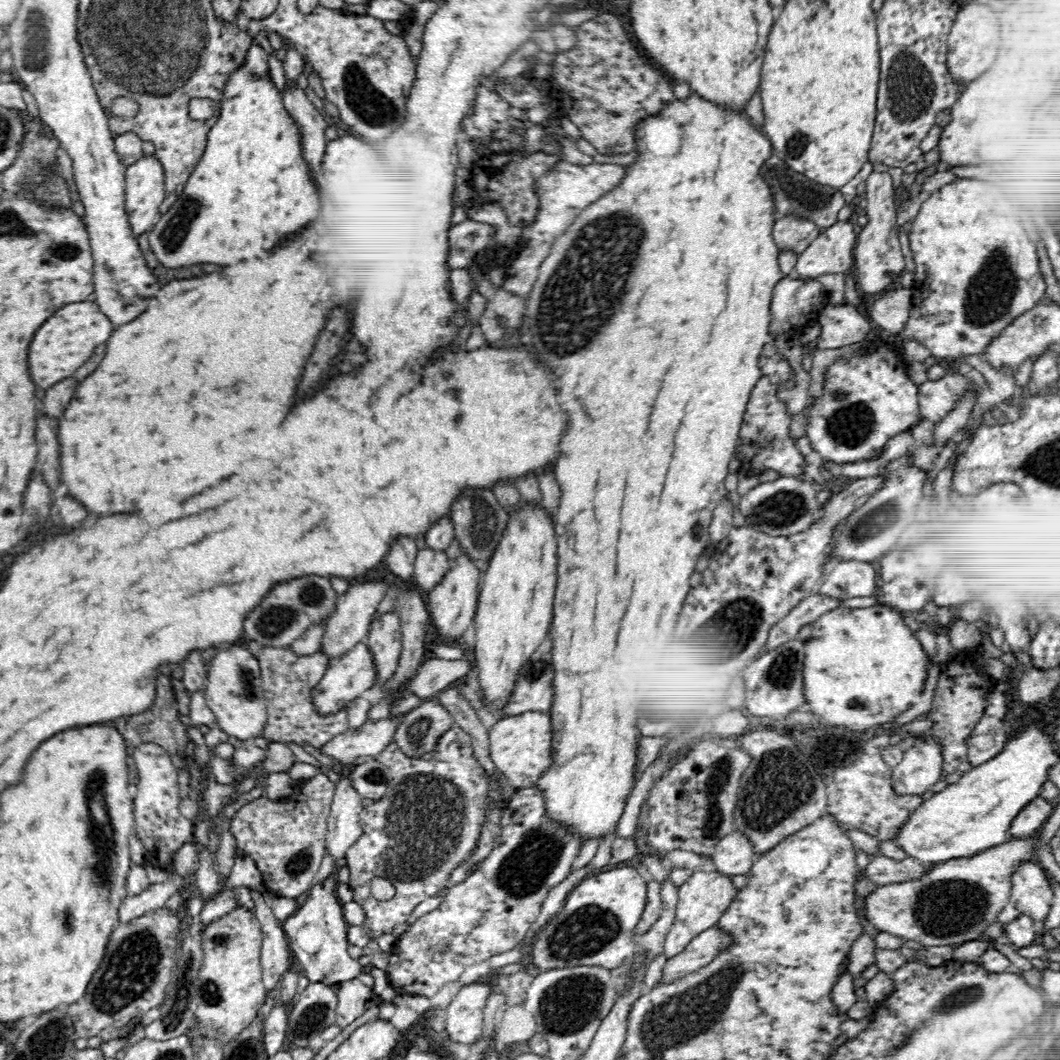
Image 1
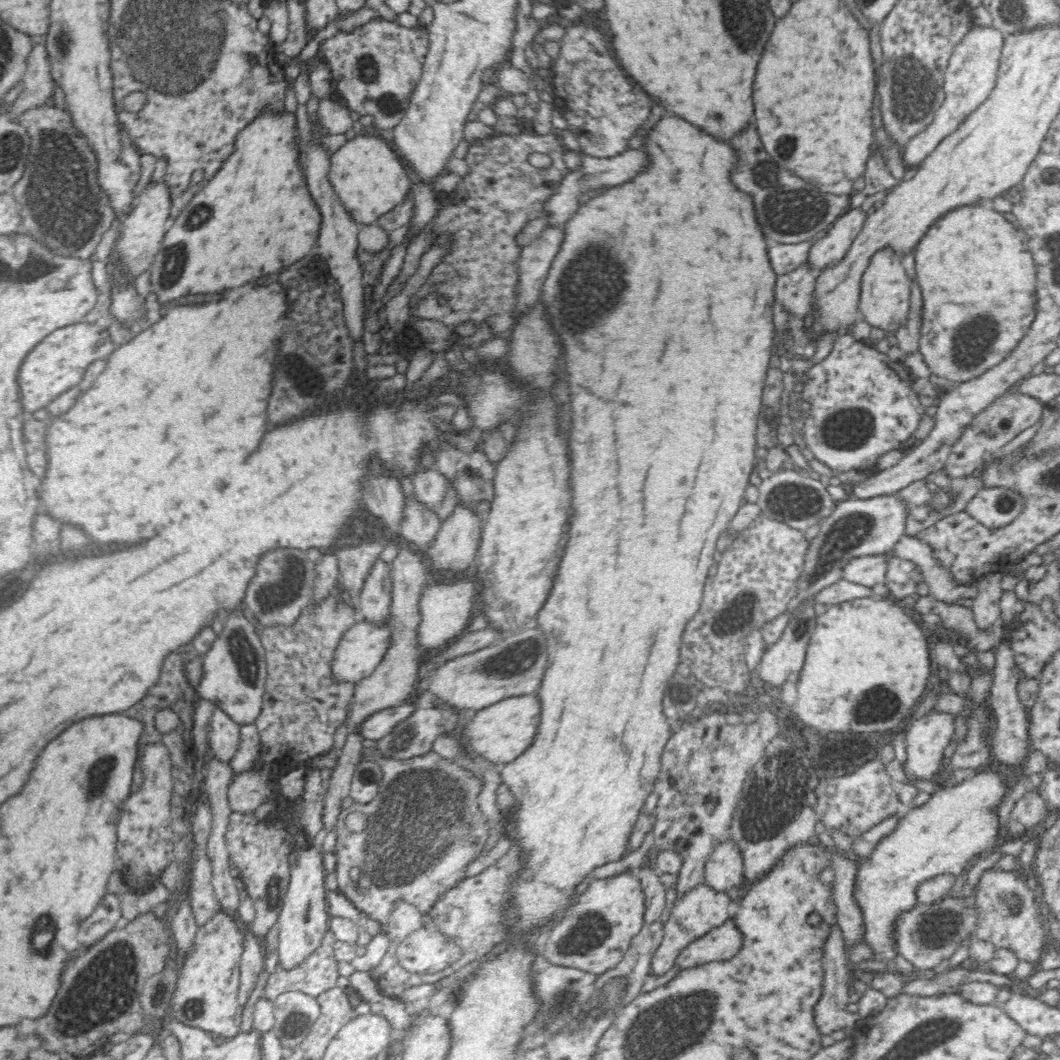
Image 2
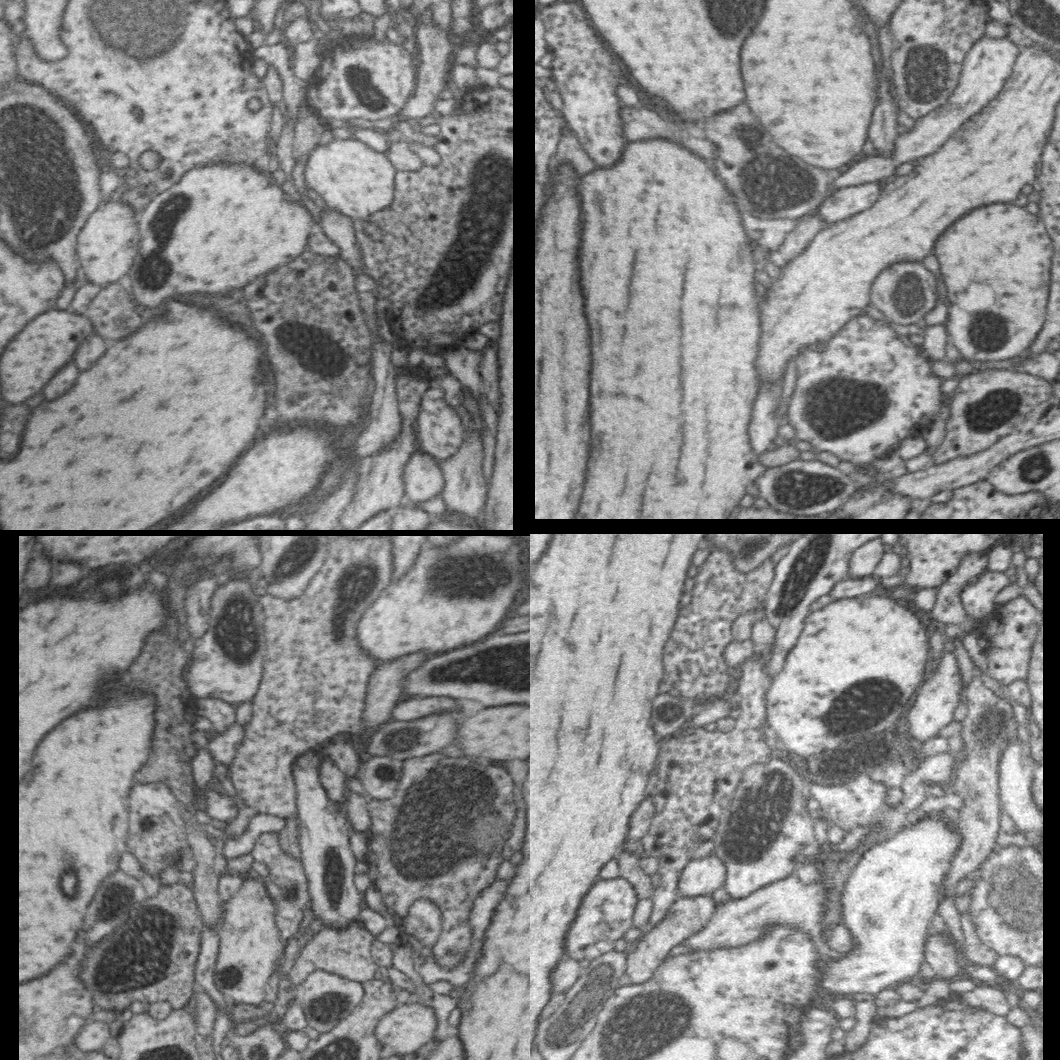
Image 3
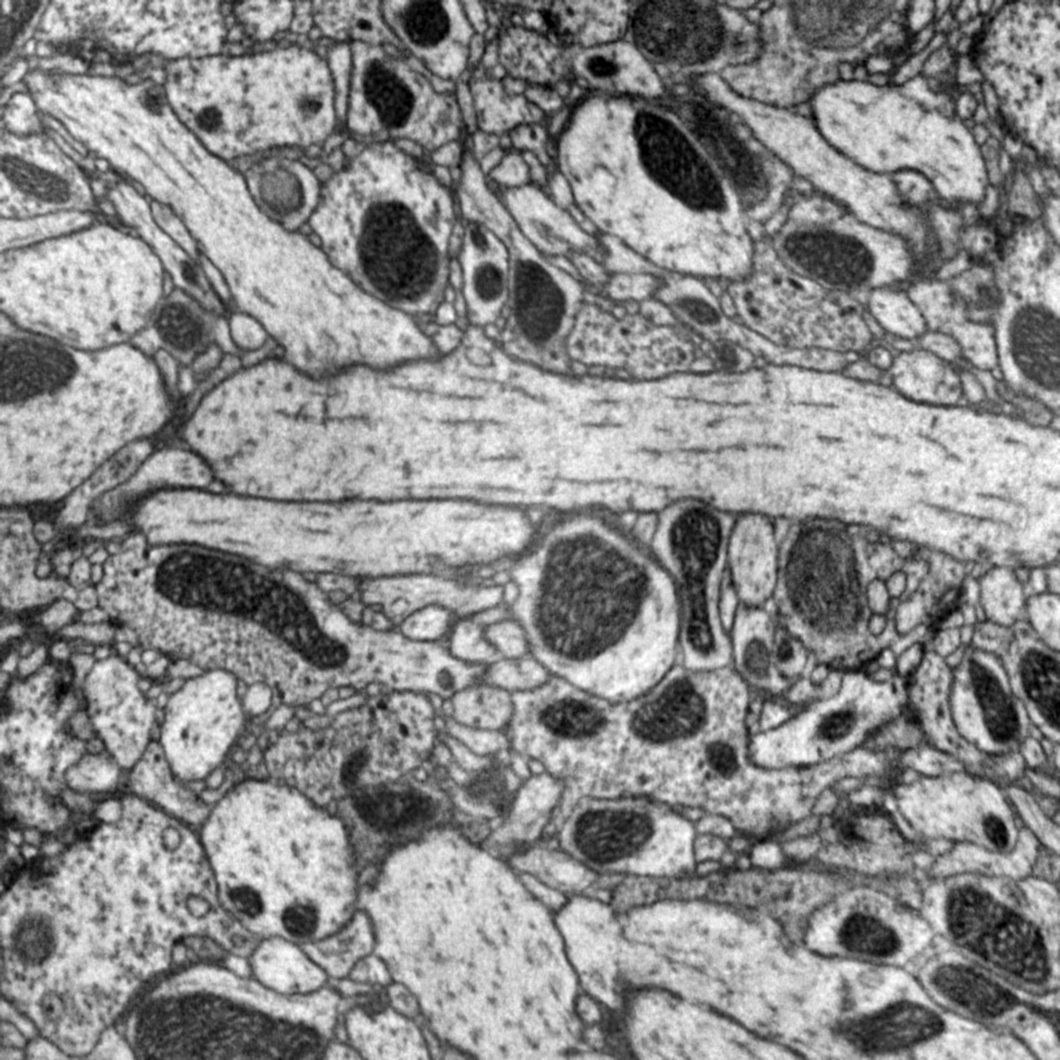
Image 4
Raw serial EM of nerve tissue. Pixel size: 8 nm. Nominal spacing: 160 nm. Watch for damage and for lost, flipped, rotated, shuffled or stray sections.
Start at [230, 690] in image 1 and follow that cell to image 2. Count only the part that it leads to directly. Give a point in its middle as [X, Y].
[236, 676]

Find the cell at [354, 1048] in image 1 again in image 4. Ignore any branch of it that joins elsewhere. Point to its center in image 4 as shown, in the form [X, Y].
[1005, 601]

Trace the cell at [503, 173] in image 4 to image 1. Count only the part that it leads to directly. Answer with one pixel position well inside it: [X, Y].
[850, 580]

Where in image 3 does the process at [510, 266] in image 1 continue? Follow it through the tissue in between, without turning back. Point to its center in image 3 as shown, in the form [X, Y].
[638, 124]

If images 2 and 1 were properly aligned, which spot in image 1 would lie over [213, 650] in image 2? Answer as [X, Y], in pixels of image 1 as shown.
[201, 651]

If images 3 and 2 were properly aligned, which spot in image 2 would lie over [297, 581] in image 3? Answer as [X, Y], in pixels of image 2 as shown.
[280, 588]

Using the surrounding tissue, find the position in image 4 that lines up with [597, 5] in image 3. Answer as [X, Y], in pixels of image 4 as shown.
[42, 489]

